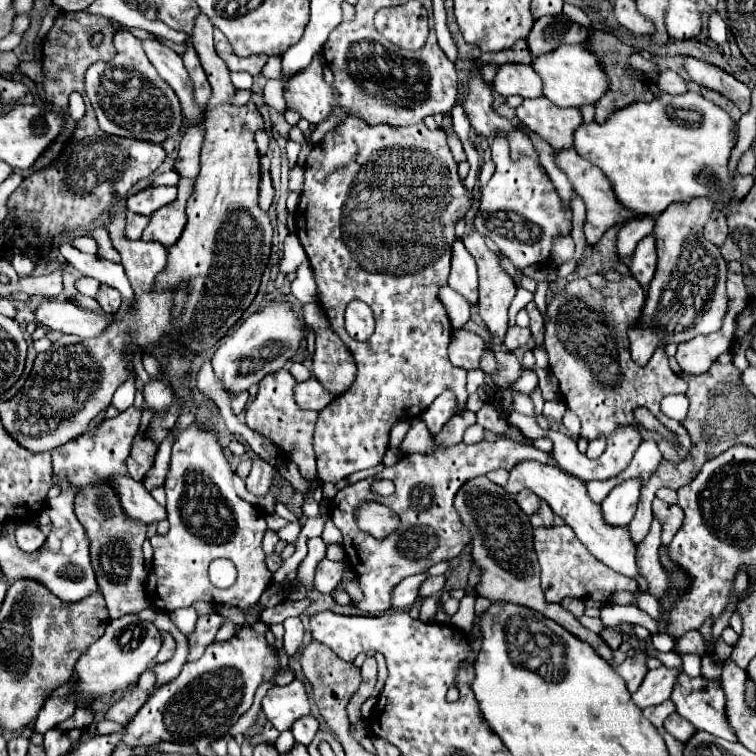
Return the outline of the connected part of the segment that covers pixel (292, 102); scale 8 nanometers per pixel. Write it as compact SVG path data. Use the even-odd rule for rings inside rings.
M317 53L309 69L303 69L293 77L293 81L289 81L289 85L285 85L287 109L297 111L311 125L325 121L331 115L333 105L339 101L337 89L323 79L323 65L319 57L321 53Z

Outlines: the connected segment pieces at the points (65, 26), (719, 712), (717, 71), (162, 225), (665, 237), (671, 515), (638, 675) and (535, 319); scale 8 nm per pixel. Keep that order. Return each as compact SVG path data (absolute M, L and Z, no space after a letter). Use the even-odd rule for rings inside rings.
M61 11L55 17L51 31L43 39L43 77L45 77L43 89L45 89L47 99L55 107L67 107L67 99L73 91L83 95L83 91L85 91L85 87L83 87L85 69L93 61L105 61L115 53L113 35L117 31L119 29L115 27L113 19L105 17L105 15L91 15L87 11ZM95 31L105 33L105 41L99 47L91 47L91 43L89 43L89 37Z
M691 679L691 691L695 695L685 695L685 683L675 683L671 701L677 713L697 729L705 729L727 741L737 741L733 733L725 729L725 695L721 693L721 685L705 685L705 679Z
M683 55L683 67L697 85L703 85L707 89L713 89L713 91L725 95L741 109L741 113L747 113L751 89L747 85L743 85L739 79L735 79L731 73L723 71L717 65L711 65L707 61L701 61L701 59L695 59L689 55Z
M187 179L187 183L179 185L179 195L173 203L157 209L149 217L149 225L143 231L143 241L159 241L165 247L171 247L177 237L181 235L181 229L185 227L187 215L185 215L185 205L189 195L193 193L193 181Z
M693 197L687 203L669 205L655 219L657 239L657 271L649 285L643 319L629 329L631 357L635 363L645 365L657 345L681 343L695 335L713 333L721 327L721 319L727 309L725 293L725 259L719 249L705 241L703 225L711 217L715 203L709 197Z
M661 499L653 501L653 515L661 521L663 525L663 535L661 535L661 545L667 547L669 541L673 539L673 533L677 533L677 529L681 529L681 521L683 521L683 513L679 505L667 505Z
M643 651L643 653L637 653L637 655L633 655L633 657L627 657L619 667L617 667L617 673L625 679L625 683L627 683L627 687L629 687L629 691L631 693L635 693L637 691L637 687L643 683L643 679L645 679L645 675L647 675L647 653Z
M533 301L527 305L527 311L529 311L529 317L531 317L529 329L533 333L533 339L535 339L537 345L541 345L543 343L543 317L541 317L541 313L539 313L539 309Z

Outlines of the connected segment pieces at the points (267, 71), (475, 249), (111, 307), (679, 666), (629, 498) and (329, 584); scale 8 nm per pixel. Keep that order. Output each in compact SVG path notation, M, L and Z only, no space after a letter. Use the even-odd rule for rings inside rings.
M271 55L269 61L267 61L267 65L263 67L263 75L267 79L279 79L281 77L281 57Z
M473 231L467 237L463 237L463 243L469 249L469 253L475 257L477 267L479 267L479 305L477 305L479 307L479 315L485 321L485 325L489 327L493 343L501 345L505 335L507 335L507 329L509 329L507 311L509 311L509 305L511 305L511 301L513 301L513 297L517 293L517 287L515 287L513 279L507 275L507 271L501 267L499 257L485 245L483 237L477 231Z
M101 285L101 289L99 289L95 299L99 301L99 305L103 307L105 313L117 313L117 309L121 305L121 293L117 289L107 287L107 285Z
M657 653L657 657L663 661L663 665L665 667L669 667L669 669L677 669L679 673L683 671L683 661L681 661L681 657L677 655L677 653Z
M629 479L617 485L601 503L605 523L613 527L627 527L635 515L639 491L641 491L641 483L637 479Z
M323 559L317 565L317 573L315 573L315 589L319 593L331 593L337 583L341 581L345 573L345 563L333 563L329 559Z

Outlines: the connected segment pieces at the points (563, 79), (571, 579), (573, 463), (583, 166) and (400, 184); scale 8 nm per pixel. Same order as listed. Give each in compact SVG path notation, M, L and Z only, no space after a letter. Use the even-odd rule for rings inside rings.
M561 45L551 53L535 57L531 67L543 79L543 95L559 107L581 107L595 103L609 85L601 65L585 45Z
M569 525L549 527L549 529L535 529L535 553L541 565L541 587L545 591L545 597L549 603L561 603L565 597L589 597L593 591L603 589L607 593L615 593L621 589L635 591L637 581L631 577L625 577L613 569L609 569L605 563L595 559L581 541L577 541L575 531L569 529Z
M621 427L621 429L617 429L617 433L613 433L613 435L607 439L607 449L603 451L603 455L601 455L599 459L589 459L587 455L579 453L575 441L573 441L571 437L567 437L565 433L555 431L555 429L549 429L549 431L545 431L545 435L551 437L551 441L553 441L555 463L557 463L563 471L567 471L567 473L579 477L581 481L591 481L591 479L605 481L605 479L617 477L621 471L627 469L627 465L629 465L631 459L633 459L633 453L637 451L637 447L639 447L639 443L641 443L641 437L639 437L639 433L637 433L635 427Z
M575 147L569 149L553 149L553 157L555 157L555 165L567 175L567 179L571 181L573 189L577 191L577 195L585 201L587 205L587 221L585 221L585 237L587 243L593 245L595 241L599 241L599 237L603 235L605 229L613 227L613 223L621 223L623 219L631 219L637 217L637 213L625 211L625 207L621 207L617 203L617 199L613 197L613 189L609 185L609 181L603 177L601 169L597 169L595 165L591 165L587 159L583 159Z
M349 117L349 121L343 121L337 129L333 129L333 133L329 133L329 137L325 137L325 141L321 141L317 147L313 147L313 151L307 157L305 163L305 185L301 191L301 203L297 209L297 217L295 217L295 225L297 225L297 237L311 261L311 269L315 275L315 283L317 283L317 301L321 305L321 309L325 311L325 317L329 319L331 329L339 335L339 339L345 343L345 347L351 351L355 365L357 365L357 377L351 383L351 387L341 393L339 397L335 397L321 413L315 425L315 453L317 453L317 473L319 479L323 481L341 481L345 477L349 477L355 471L361 469L369 469L375 467L383 461L383 455L387 451L387 443L389 443L389 429L393 423L397 421L411 421L419 415L425 413L425 409L433 403L433 399L443 391L443 389L453 389L457 395L457 405L459 405L459 413L465 411L467 405L467 389L465 389L465 379L467 379L467 371L461 367L455 367L449 357L447 357L447 345L453 333L453 327L449 323L449 317L445 313L445 307L439 303L437 299L437 289L441 285L447 283L449 277L449 263L451 263L451 243L457 239L455 235L455 225L461 217L465 217L471 207L473 207L473 193L465 187L463 179L457 173L457 163L453 161L451 149L447 145L445 139L445 131L437 129L437 131L429 131L423 123L417 125L409 125L409 127L393 127L393 125L365 125L365 121L357 121L355 117ZM353 299L361 299L365 301L375 315L375 333L371 335L369 341L355 341L347 335L345 327L343 327L343 313L349 301Z

